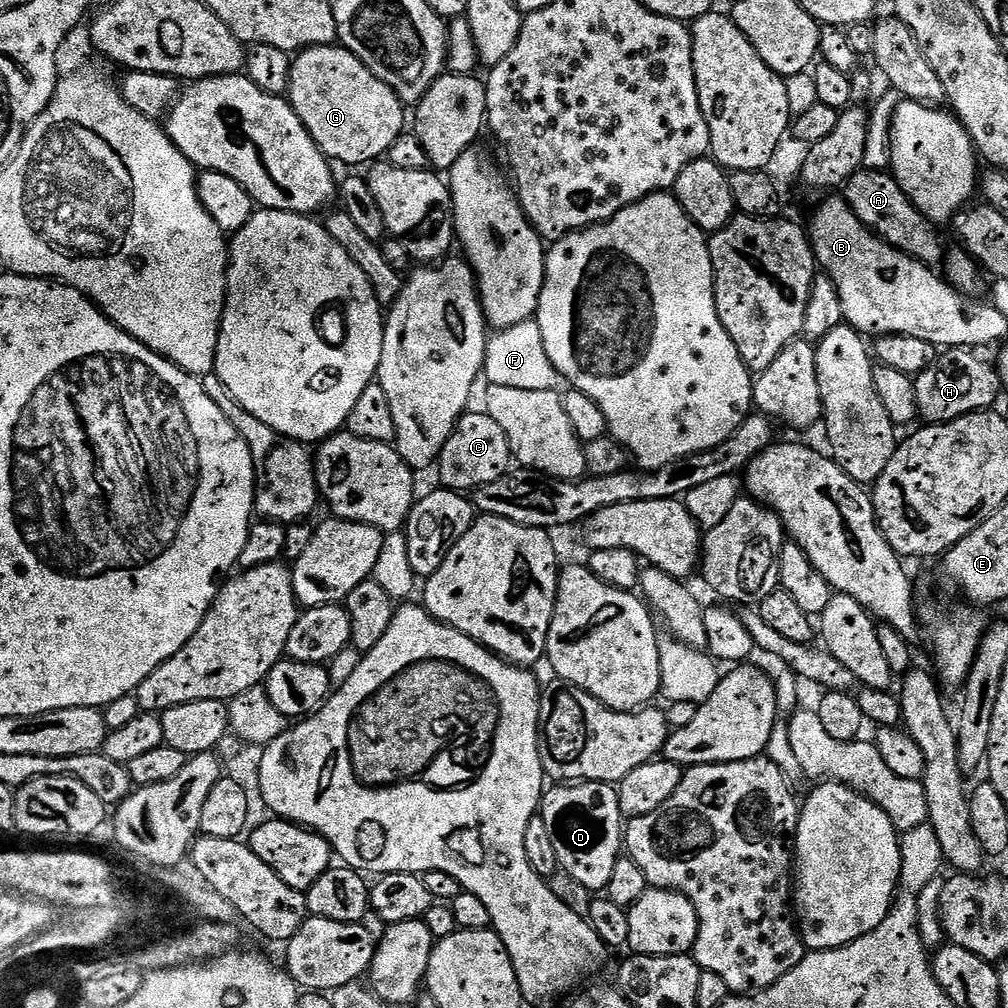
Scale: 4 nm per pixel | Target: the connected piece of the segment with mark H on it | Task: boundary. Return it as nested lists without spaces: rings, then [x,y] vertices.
[[[947,349],[943,351],[936,359],[935,363],[924,369],[921,373],[919,373],[914,380],[915,386],[915,398],[916,398],[916,408],[919,417],[923,420],[927,425],[929,424],[945,424],[948,421],[954,421],[958,419],[958,417],[964,416],[966,413],[975,412],[975,411],[985,411],[991,409],[995,404],[993,404],[1001,391],[1004,390],[1004,385],[1001,382],[1001,376],[999,373],[999,369],[992,363],[992,365],[988,364],[986,361],[978,358],[979,356],[975,351],[969,349]]]

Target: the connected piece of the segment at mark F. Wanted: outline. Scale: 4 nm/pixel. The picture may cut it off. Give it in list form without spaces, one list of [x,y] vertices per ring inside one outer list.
[[[535,318],[499,330],[489,339],[482,376],[488,384],[519,390],[550,390],[563,395],[571,389],[569,380],[550,362]]]

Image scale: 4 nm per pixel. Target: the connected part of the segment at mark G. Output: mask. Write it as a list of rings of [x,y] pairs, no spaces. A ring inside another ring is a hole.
[[[319,44],[316,48],[303,49],[293,59],[292,76],[288,80],[286,96],[292,109],[299,114],[304,125],[308,127],[308,133],[332,162],[341,160],[344,164],[371,165],[387,154],[392,143],[405,131],[406,108],[397,89],[343,46]]]

